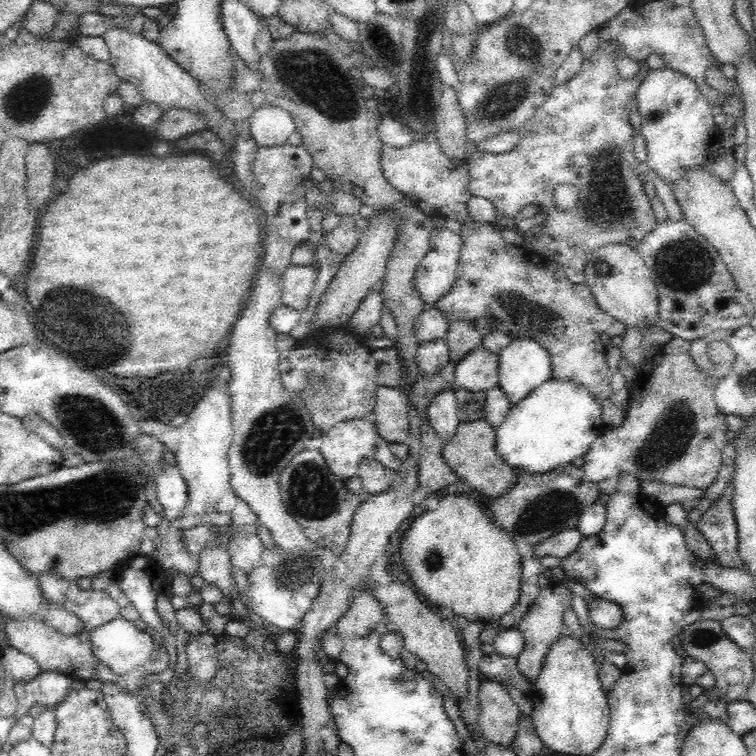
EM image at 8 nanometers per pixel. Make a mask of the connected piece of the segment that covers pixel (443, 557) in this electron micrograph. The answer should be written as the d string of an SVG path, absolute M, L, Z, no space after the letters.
M444 496L442 500L439 500L439 505L436 510L424 511L421 515L416 517L410 524L410 527L404 532L400 542L400 552L402 552L402 560L409 574L411 586L417 592L424 594L432 604L438 604L440 607L446 606L446 608L452 608L455 614L464 616L464 618L469 621L481 621L486 623L493 619L500 619L504 614L510 612L512 608L514 608L514 604L516 604L520 596L522 561L516 544L514 544L514 541L511 539L511 536L508 536L507 532L499 529L494 520L486 515L486 512L480 507L480 503L466 496Z

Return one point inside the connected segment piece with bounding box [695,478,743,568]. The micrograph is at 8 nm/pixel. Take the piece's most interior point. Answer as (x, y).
(718, 525)

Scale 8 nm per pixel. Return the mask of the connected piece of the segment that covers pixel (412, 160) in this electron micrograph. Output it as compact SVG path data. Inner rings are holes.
M434 133L404 148L383 145L381 168L386 181L396 191L403 192L426 216L454 219L463 227L473 221L467 210L471 198L468 163L464 159L450 159L444 155Z

